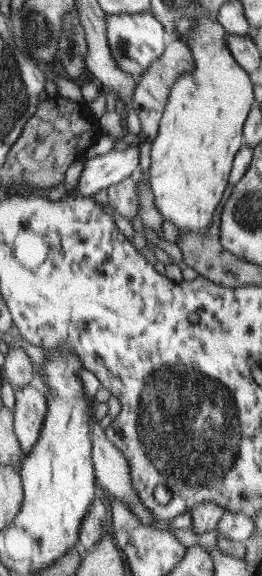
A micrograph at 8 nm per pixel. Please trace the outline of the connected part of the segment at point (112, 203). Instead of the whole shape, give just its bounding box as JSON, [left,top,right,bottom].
[108,177,141,222]

